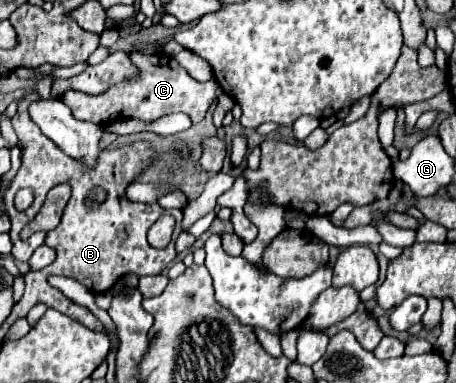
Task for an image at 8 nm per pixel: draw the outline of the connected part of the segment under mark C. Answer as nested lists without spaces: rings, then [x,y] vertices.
[[[132,52],[130,54],[132,62],[140,70],[140,80],[128,80],[118,86],[112,86],[110,90],[102,94],[82,94],[78,90],[66,90],[62,94],[62,102],[70,106],[72,114],[78,120],[94,122],[98,126],[104,126],[108,122],[120,120],[120,118],[138,118],[138,120],[156,120],[164,114],[172,112],[184,112],[192,118],[194,124],[204,120],[210,104],[218,100],[218,96],[224,92],[220,90],[220,84],[216,80],[208,82],[198,82],[194,80],[172,56],[164,54],[164,68],[158,68],[156,56],[148,56],[142,52]]]

